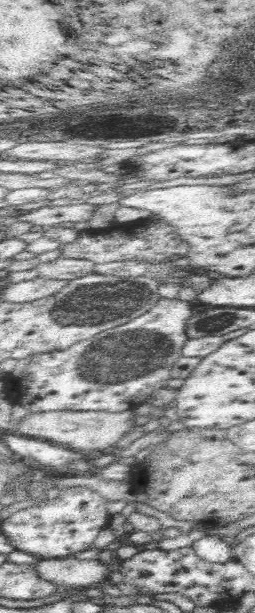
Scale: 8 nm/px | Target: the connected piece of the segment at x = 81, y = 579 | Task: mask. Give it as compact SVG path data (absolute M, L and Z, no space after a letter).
M75 557L38 559L34 563L38 576L45 581L65 587L94 587L108 579L108 566L97 560L79 560Z

